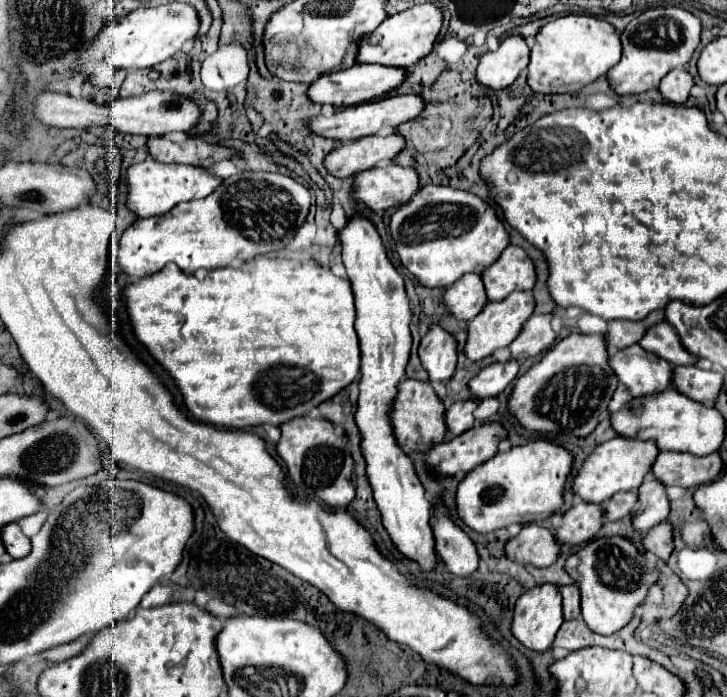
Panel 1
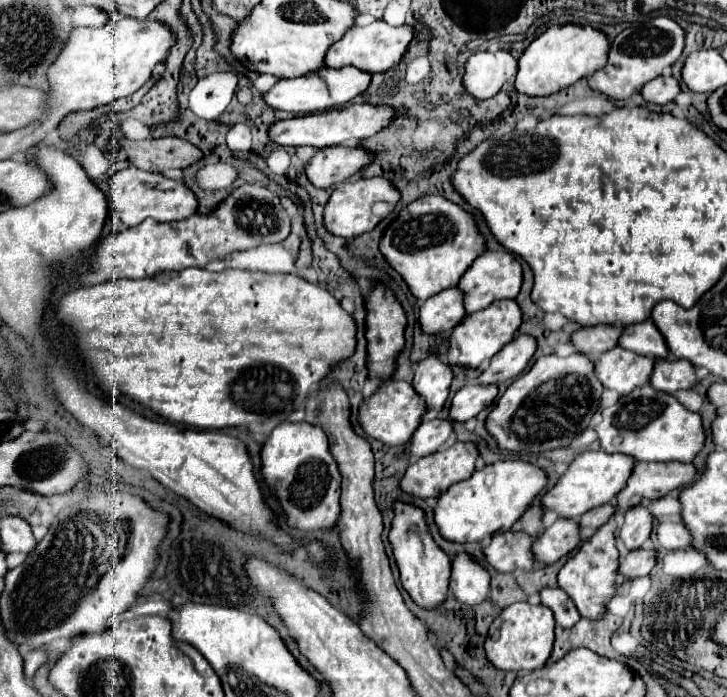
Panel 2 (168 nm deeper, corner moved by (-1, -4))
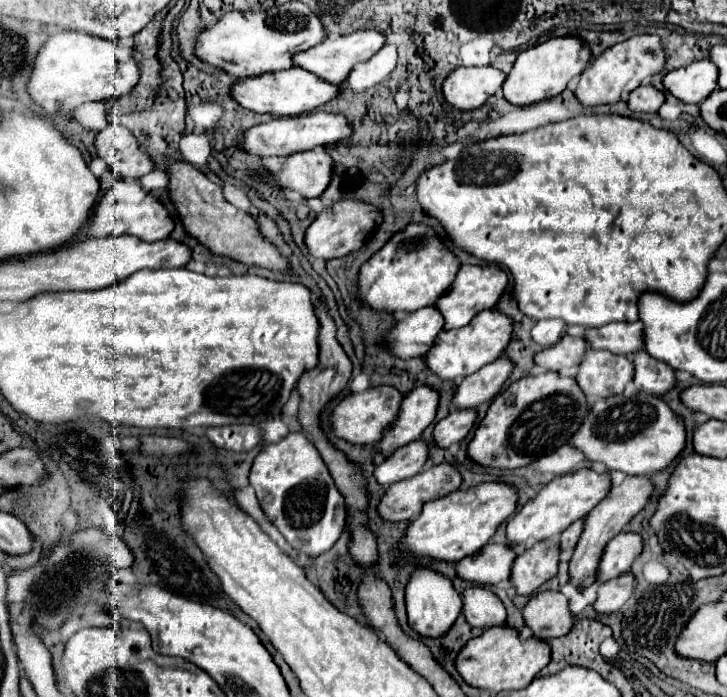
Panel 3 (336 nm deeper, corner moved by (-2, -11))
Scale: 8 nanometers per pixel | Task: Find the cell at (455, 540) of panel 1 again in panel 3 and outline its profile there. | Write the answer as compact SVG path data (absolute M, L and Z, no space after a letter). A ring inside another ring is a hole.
M468 588L462 596L464 600L464 616L470 626L492 628L506 626L506 610L496 594L486 588Z

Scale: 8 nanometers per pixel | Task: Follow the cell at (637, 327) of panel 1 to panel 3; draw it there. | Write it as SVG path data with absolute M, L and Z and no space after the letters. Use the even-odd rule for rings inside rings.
M564 336L556 346L538 352L534 356L534 364L550 372L557 372L561 376L575 376L578 372L578 364L586 350L588 344L584 338Z

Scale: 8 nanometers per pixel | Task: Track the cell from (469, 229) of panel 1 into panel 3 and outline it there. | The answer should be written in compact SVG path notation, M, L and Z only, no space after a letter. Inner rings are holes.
M408 224L402 232L394 234L390 242L380 248L370 260L366 260L358 274L358 298L362 304L370 306L372 310L384 310L384 312L416 312L424 306L432 306L436 298L446 292L452 286L452 280L456 278L460 264L456 256L446 248L444 240L436 236L436 232L424 224Z

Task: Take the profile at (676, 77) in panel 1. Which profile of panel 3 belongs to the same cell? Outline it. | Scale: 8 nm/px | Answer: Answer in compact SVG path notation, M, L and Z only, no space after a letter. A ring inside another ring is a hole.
M644 84L644 86L638 86L636 90L630 92L630 98L628 98L628 110L630 112L658 112L658 108L662 106L664 102L664 92L656 90L654 86L650 84Z

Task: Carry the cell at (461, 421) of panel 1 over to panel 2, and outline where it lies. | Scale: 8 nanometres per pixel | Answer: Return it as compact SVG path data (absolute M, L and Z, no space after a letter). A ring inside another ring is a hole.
M443 419L423 421L419 425L419 429L415 431L413 441L409 443L409 455L413 459L419 459L429 453L435 453L443 443L453 439L453 435L455 435L455 431L453 431L451 421L443 421Z

